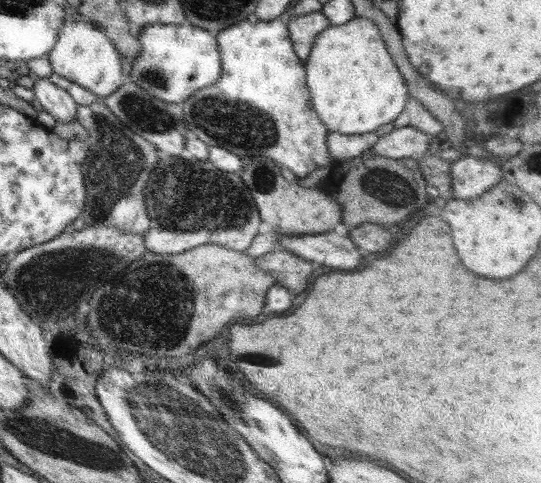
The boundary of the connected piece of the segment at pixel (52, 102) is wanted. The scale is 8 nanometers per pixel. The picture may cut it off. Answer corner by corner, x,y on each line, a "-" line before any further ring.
49,78
37,79
32,89
35,93
35,100
55,120
67,123
76,119
80,106
62,87
51,83

